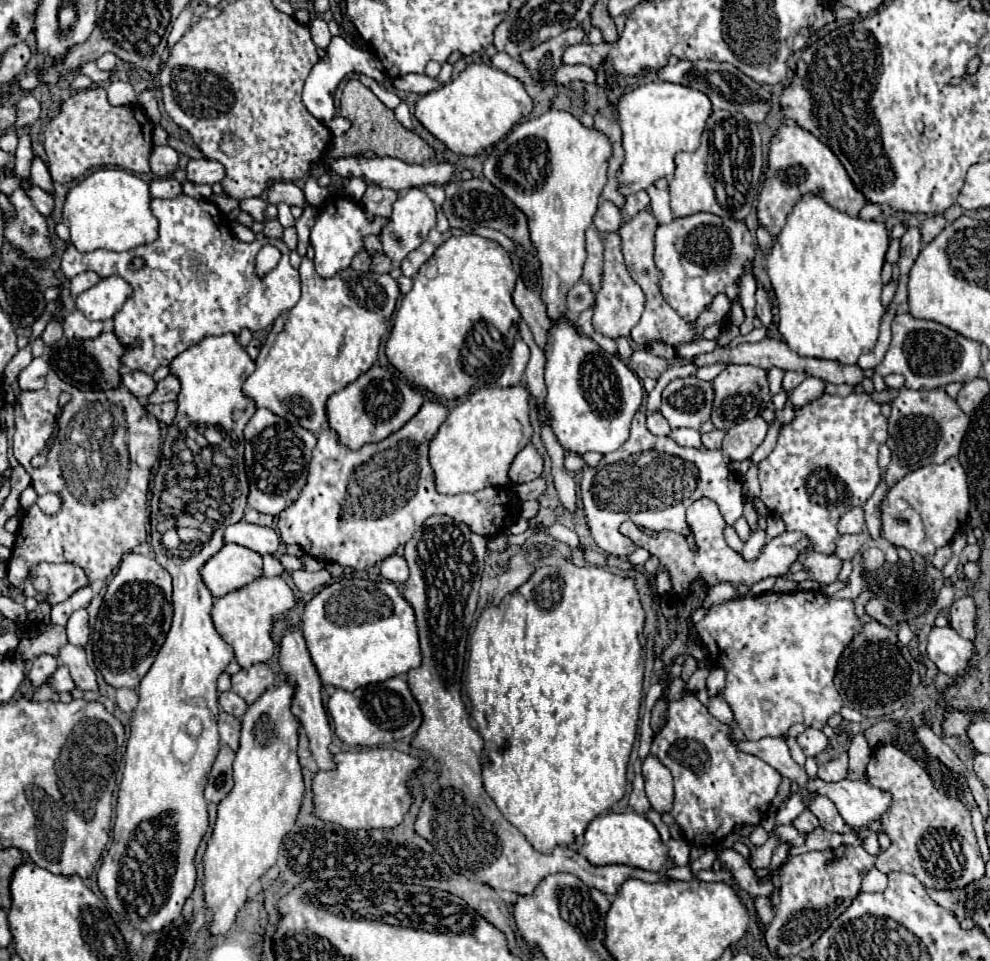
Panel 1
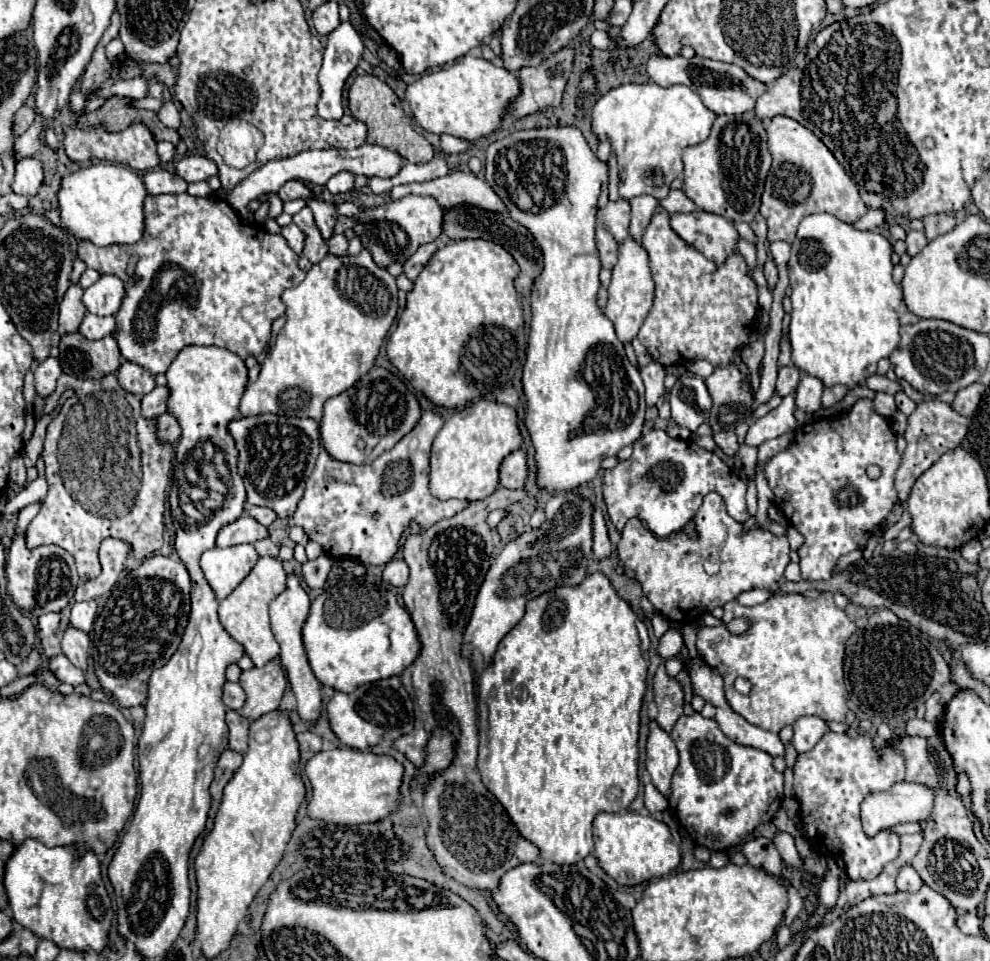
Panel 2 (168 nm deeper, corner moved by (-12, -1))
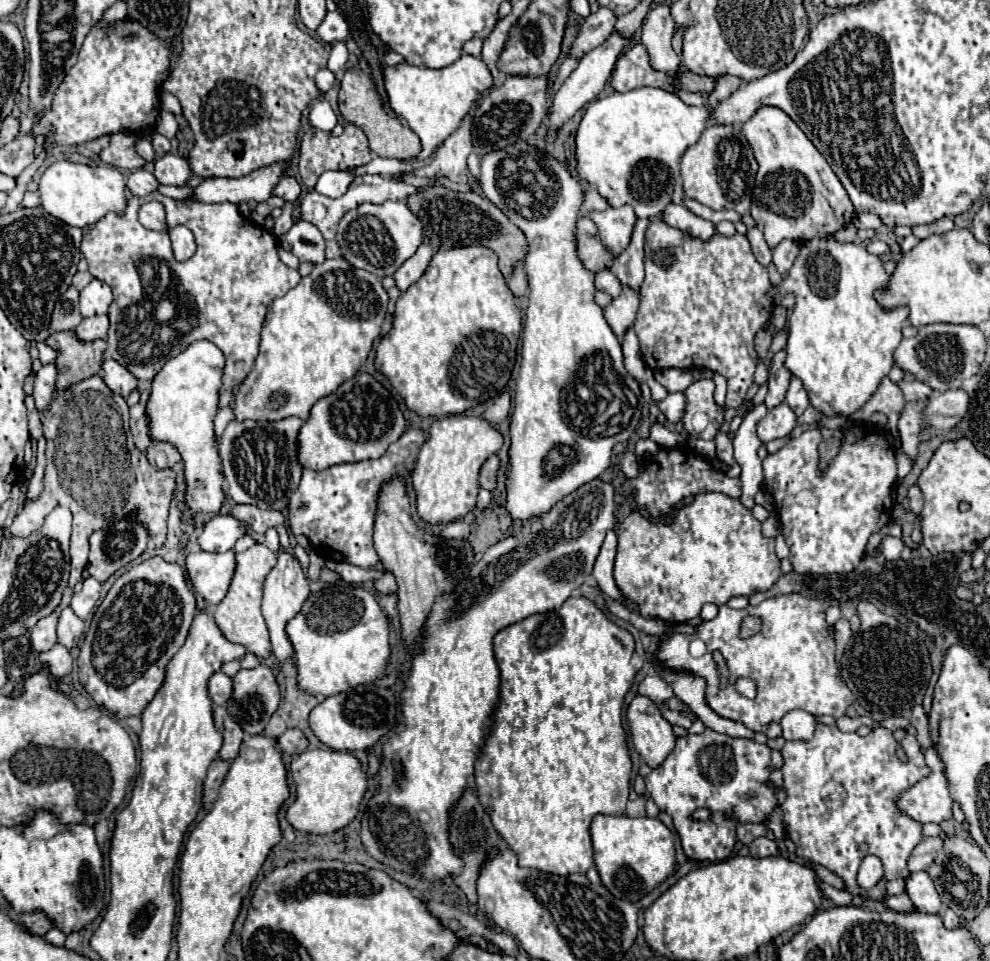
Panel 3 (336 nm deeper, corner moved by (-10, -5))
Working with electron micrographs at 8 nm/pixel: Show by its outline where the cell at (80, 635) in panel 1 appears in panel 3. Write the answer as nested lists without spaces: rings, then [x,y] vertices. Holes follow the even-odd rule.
[[[86,578],[82,590],[74,594],[70,608],[74,610],[74,614],[76,614],[78,618],[86,620],[86,618],[90,616],[90,612],[94,610],[98,598],[100,598],[100,582],[94,580],[94,578]]]

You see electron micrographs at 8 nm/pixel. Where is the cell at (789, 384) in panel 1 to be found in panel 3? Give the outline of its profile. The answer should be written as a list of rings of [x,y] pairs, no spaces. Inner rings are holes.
[[[780,350],[776,356],[774,356],[774,362],[772,362],[772,374],[770,374],[770,380],[768,380],[768,396],[764,400],[764,404],[768,408],[774,408],[778,406],[780,402],[784,402],[786,398],[786,392],[788,392],[788,384],[790,384],[790,370],[784,366],[784,358],[786,358],[786,352]]]

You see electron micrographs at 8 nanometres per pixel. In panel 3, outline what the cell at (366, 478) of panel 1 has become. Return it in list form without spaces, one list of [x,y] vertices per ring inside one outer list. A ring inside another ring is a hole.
[[[410,428],[378,460],[336,464],[326,470],[304,468],[302,482],[288,504],[288,524],[294,536],[304,534],[318,554],[328,554],[336,562],[348,562],[360,568],[376,566],[380,562],[372,542],[372,530],[376,522],[376,494],[380,494],[380,486],[388,482],[388,478],[400,476],[406,480],[406,476],[412,474],[412,466],[416,466],[416,454],[420,454],[420,446],[424,446],[426,440],[426,430]]]

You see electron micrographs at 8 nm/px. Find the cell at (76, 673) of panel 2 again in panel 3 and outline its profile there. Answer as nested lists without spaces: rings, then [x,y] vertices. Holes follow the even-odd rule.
[[[56,644],[56,646],[54,646],[52,650],[48,650],[48,652],[42,652],[42,654],[40,654],[40,662],[42,662],[42,666],[48,668],[50,674],[52,674],[54,678],[58,678],[58,680],[66,678],[66,676],[72,672],[72,656],[70,656],[70,652],[68,652],[64,646],[60,646],[60,644]]]

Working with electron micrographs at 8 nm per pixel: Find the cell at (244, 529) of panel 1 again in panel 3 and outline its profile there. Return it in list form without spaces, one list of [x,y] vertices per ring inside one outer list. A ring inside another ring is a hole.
[[[232,514],[226,516],[212,516],[204,524],[204,532],[198,538],[198,544],[206,552],[226,552],[234,548],[234,544],[246,536],[246,526],[236,520]]]

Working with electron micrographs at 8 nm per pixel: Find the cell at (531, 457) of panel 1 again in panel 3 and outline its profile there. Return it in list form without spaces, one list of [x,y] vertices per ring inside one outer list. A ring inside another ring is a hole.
[[[490,456],[486,460],[486,464],[480,470],[480,486],[486,490],[496,490],[496,482],[498,482],[498,470],[500,470],[500,458],[498,456]]]

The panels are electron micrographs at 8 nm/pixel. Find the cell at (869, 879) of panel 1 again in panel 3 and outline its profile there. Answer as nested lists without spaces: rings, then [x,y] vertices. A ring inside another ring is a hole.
[[[914,872],[906,880],[906,894],[912,900],[914,908],[920,912],[940,912],[940,898],[934,888],[934,882],[926,872]]]

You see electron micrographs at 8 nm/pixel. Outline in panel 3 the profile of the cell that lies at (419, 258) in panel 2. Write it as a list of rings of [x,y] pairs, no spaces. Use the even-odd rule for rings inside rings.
[[[422,244],[416,254],[412,258],[408,258],[396,272],[394,272],[394,278],[396,278],[396,286],[404,292],[408,290],[410,284],[414,284],[426,270],[430,258],[432,258],[434,250],[428,246],[428,244]]]

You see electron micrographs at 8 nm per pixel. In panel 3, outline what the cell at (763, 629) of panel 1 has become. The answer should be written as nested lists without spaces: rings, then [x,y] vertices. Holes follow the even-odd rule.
[[[784,594],[768,598],[758,606],[748,606],[744,610],[734,610],[722,604],[718,616],[710,622],[702,622],[694,636],[672,634],[664,638],[660,642],[658,660],[668,668],[690,670],[704,676],[708,680],[706,700],[716,714],[742,722],[750,730],[764,734],[770,722],[780,722],[784,714],[796,708],[806,710],[814,716],[828,714],[834,718],[842,718],[846,714],[846,708],[854,702],[854,696],[838,678],[834,650],[834,628],[824,618],[822,602],[804,598],[802,594]],[[748,614],[756,614],[762,618],[762,634],[752,636],[750,640],[742,640],[738,636],[738,626]],[[696,636],[708,646],[708,652],[702,658],[692,658],[688,654],[688,644]],[[714,650],[718,650],[728,664],[728,684],[724,688],[720,688],[720,678],[712,660]],[[740,676],[752,678],[756,682],[758,694],[754,700],[744,700],[734,690],[734,682]]]

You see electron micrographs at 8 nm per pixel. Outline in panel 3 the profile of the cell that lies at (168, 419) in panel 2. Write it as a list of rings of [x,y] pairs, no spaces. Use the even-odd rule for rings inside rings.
[[[154,440],[148,446],[146,456],[154,468],[172,468],[176,462],[180,462],[180,454],[170,442],[156,442]]]

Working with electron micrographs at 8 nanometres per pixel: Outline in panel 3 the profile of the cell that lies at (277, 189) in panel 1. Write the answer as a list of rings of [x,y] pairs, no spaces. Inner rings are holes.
[[[284,176],[280,180],[280,184],[274,188],[274,194],[280,196],[282,200],[286,200],[286,202],[296,202],[298,196],[300,196],[300,192],[302,192],[300,184],[292,176]]]

